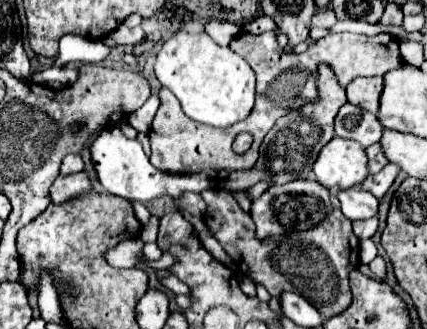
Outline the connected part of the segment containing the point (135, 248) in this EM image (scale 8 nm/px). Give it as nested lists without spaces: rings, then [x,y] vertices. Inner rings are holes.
[[[132,238],[126,242],[120,242],[116,248],[112,248],[106,254],[108,264],[112,264],[114,268],[132,268],[136,266],[140,260],[140,256],[144,256],[144,242],[140,238]]]

